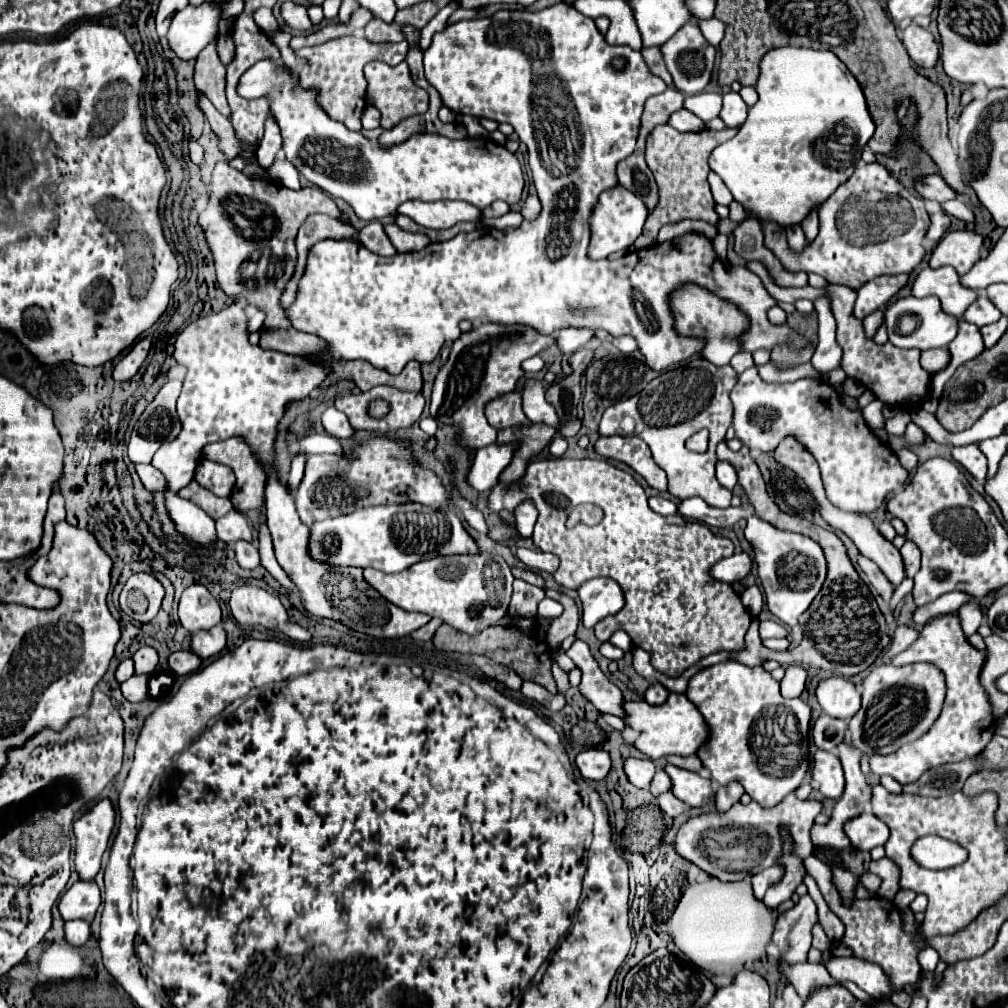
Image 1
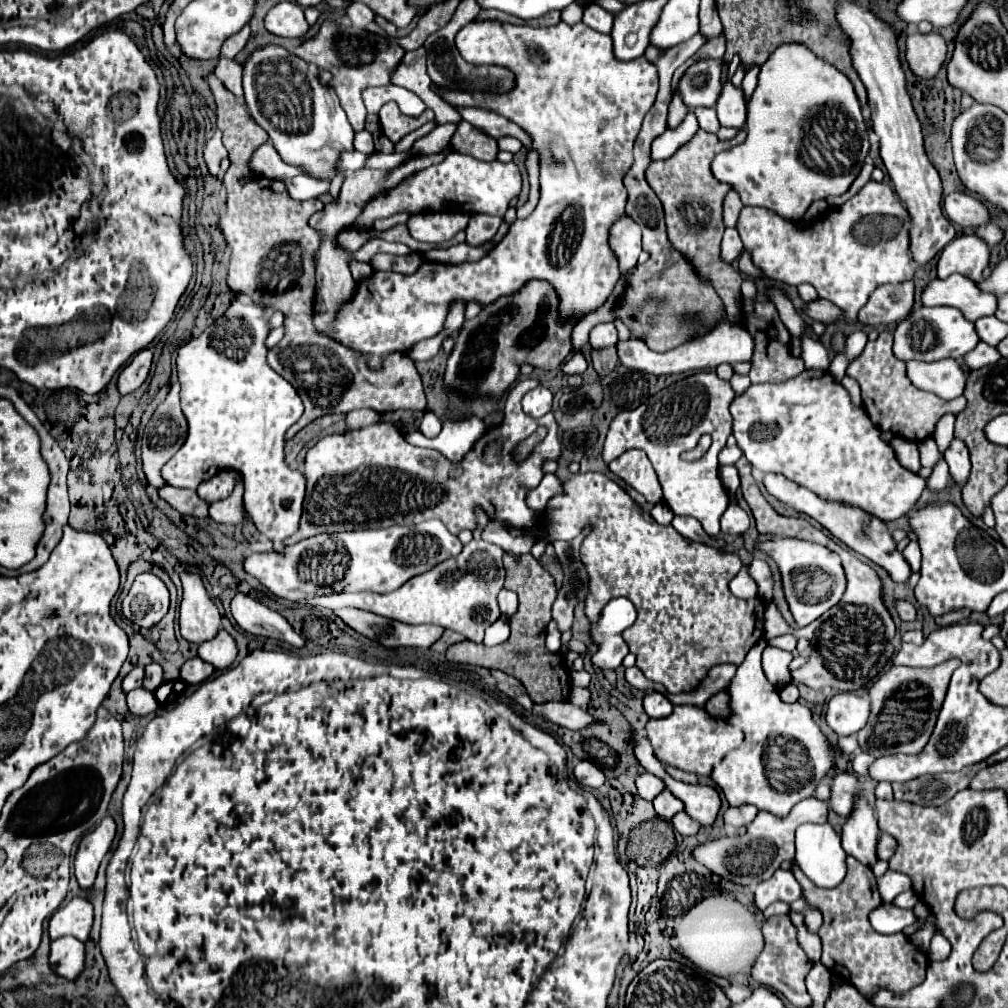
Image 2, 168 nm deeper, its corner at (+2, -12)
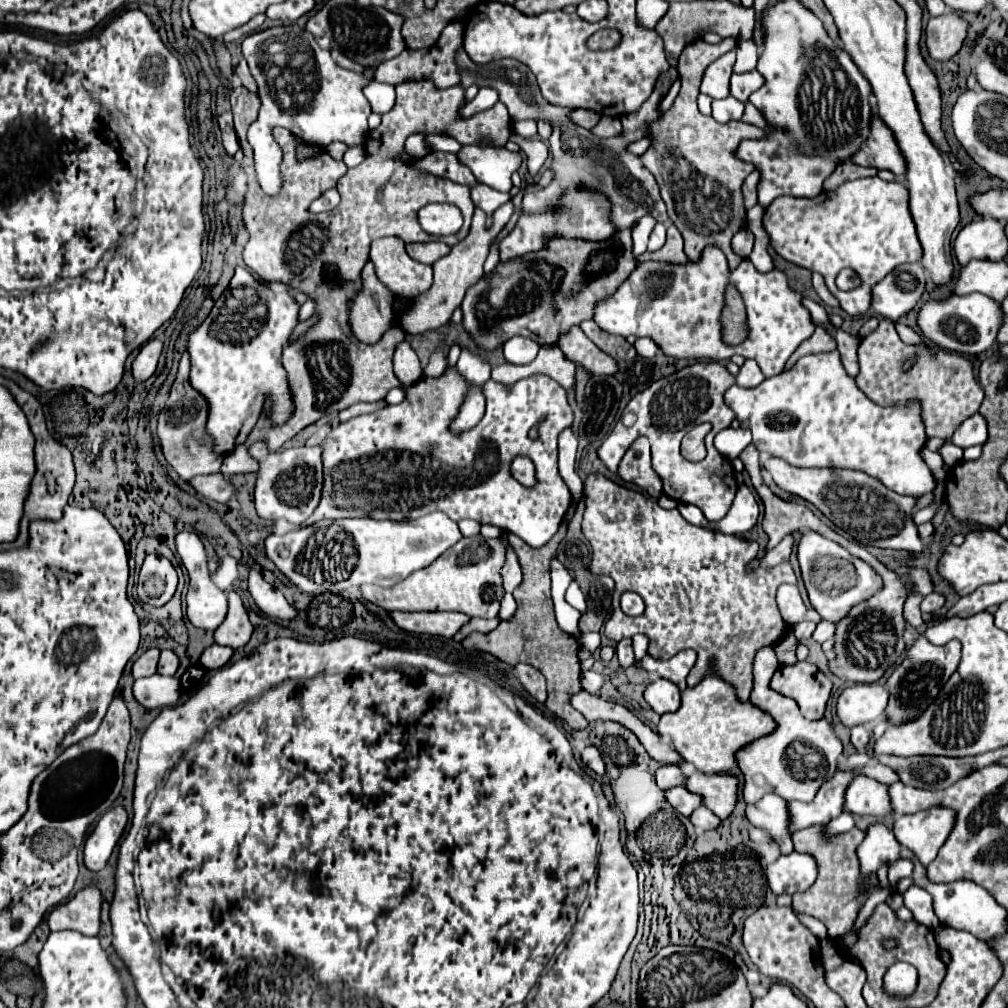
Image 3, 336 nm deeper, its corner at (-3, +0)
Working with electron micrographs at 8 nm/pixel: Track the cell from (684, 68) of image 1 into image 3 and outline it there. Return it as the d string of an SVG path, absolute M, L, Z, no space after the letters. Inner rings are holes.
M730 51L716 59L704 73L700 93L710 95L712 99L724 99L730 95L730 75L736 61L736 53Z

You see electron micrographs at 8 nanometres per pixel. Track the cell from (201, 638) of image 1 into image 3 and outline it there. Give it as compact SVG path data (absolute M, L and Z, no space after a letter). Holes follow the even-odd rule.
M228 593L228 601L230 601L230 609L226 615L226 621L216 629L214 639L220 645L228 645L228 647L244 647L250 641L250 635L254 631L254 625L248 619L248 611L240 599L238 593Z

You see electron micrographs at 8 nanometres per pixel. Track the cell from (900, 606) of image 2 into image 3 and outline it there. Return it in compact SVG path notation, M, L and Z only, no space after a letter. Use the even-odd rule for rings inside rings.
M932 593L932 595L924 597L924 601L922 601L920 609L922 609L924 613L936 613L938 609L942 609L944 601L946 601L946 599L944 599L944 595L940 595L940 593Z

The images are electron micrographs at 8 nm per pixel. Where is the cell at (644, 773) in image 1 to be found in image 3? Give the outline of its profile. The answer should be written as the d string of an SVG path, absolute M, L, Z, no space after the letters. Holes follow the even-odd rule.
M664 765L656 771L656 783L660 789L672 789L672 787L678 787L678 785L684 785L686 777L684 773L680 771L678 765Z

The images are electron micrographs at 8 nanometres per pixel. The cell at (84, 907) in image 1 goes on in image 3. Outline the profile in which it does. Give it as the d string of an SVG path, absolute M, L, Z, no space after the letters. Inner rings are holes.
M86 887L86 889L78 891L68 903L58 905L48 915L50 931L74 929L88 937L98 935L102 901L104 901L102 891L98 887Z

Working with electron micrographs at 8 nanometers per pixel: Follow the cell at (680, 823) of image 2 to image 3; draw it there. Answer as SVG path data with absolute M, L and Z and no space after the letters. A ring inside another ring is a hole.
M702 805L702 809L696 809L696 811L690 815L690 821L692 821L692 825L694 825L696 829L700 829L700 831L716 829L716 827L722 823L722 819L716 817L716 815L714 815L710 809L706 809L704 805Z

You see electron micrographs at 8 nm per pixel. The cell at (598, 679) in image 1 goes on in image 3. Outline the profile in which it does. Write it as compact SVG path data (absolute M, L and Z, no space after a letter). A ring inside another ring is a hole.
M694 771L686 779L686 789L704 797L704 805L714 811L720 819L732 815L738 801L738 777L734 775L704 775Z

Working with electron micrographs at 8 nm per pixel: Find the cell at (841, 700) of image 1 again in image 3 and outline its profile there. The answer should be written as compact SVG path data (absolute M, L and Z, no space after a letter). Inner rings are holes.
M858 683L846 687L838 697L838 717L846 727L874 721L886 711L888 695L888 689L880 683Z

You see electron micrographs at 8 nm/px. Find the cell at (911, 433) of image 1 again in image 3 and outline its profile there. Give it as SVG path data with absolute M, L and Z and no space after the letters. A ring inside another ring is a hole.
M946 443L946 445L940 449L940 455L944 457L944 461L946 461L948 467L954 467L954 465L958 465L958 463L962 461L964 451L962 451L960 447L954 447L952 443Z

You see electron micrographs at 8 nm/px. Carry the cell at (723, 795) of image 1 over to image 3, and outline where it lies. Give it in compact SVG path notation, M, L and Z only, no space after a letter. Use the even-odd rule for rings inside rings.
M774 793L764 795L762 801L758 801L758 805L746 807L746 815L754 827L760 827L774 837L774 841L780 845L780 851L784 855L794 851L792 839L790 839L788 803L782 797L778 797Z

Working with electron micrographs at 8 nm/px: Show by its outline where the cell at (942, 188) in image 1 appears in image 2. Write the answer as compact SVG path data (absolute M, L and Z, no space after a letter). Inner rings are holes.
M949 193L943 197L943 211L947 217L965 227L977 227L989 221L987 209L971 195L965 193Z

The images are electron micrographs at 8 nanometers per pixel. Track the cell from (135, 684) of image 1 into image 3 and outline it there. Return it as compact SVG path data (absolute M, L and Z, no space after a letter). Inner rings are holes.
M152 675L134 683L134 697L146 709L176 705L180 699L180 681L176 677Z

